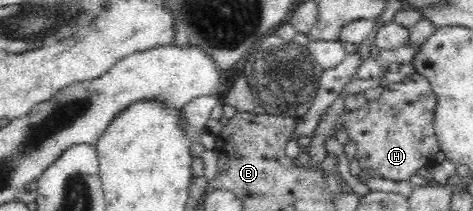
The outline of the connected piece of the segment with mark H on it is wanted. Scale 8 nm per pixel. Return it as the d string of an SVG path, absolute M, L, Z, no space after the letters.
M411 73L402 82L383 88L383 94L373 103L352 114L344 112L341 122L349 139L357 142L356 156L361 168L375 168L382 178L407 181L417 170L435 161L440 146L433 128L437 99L431 85L417 73Z

